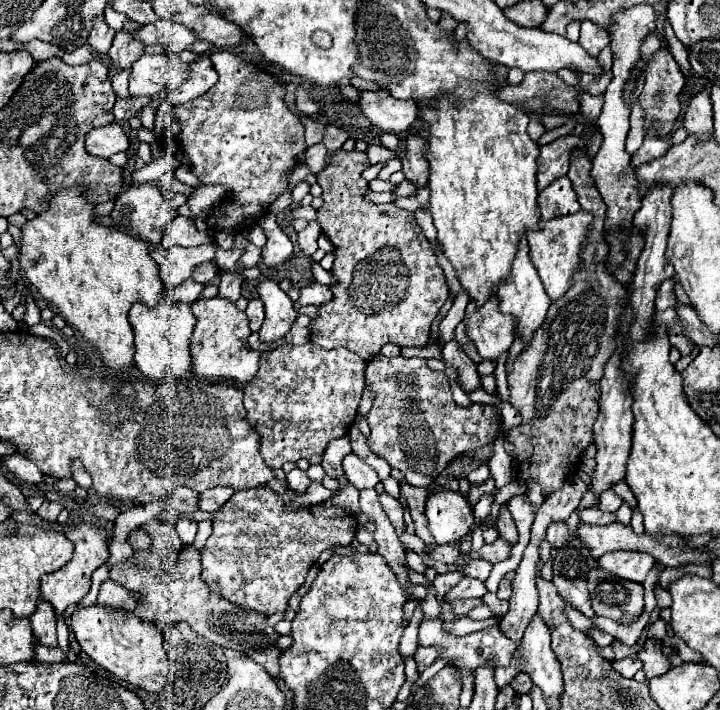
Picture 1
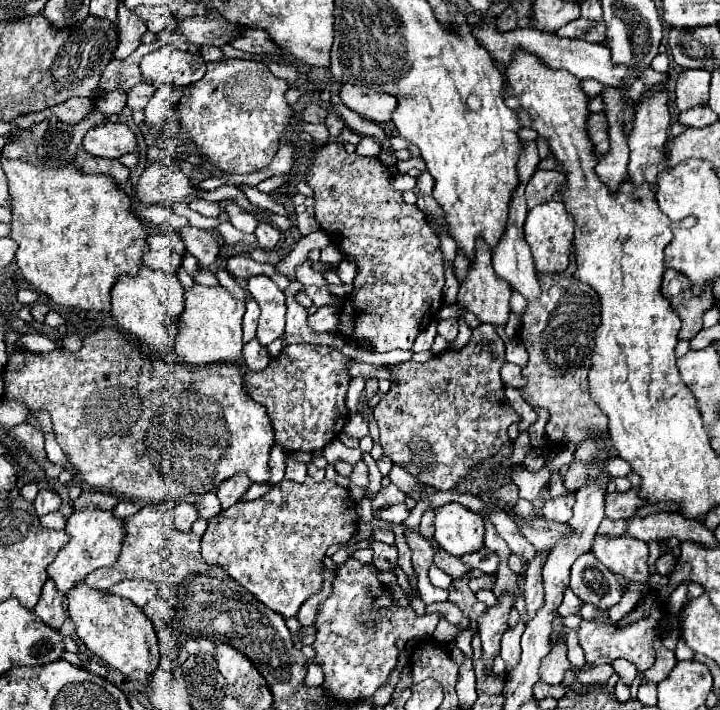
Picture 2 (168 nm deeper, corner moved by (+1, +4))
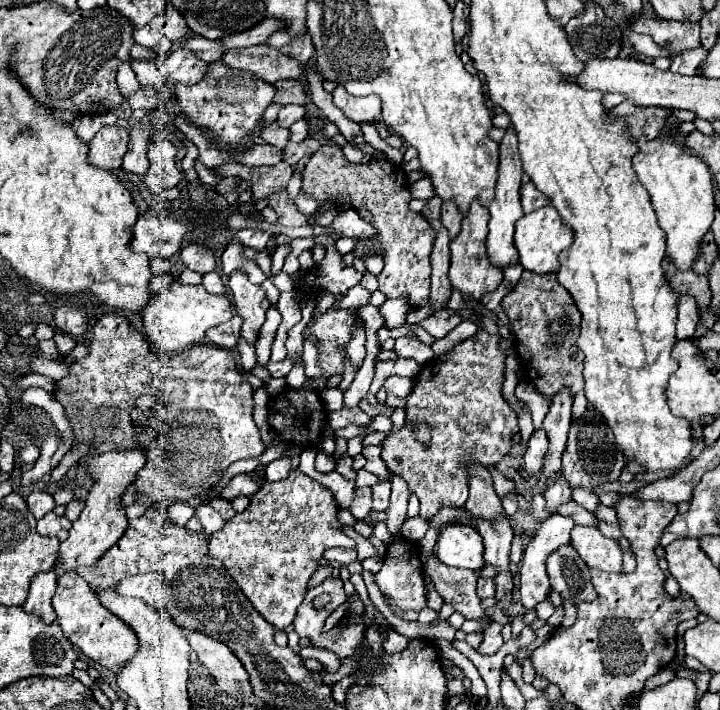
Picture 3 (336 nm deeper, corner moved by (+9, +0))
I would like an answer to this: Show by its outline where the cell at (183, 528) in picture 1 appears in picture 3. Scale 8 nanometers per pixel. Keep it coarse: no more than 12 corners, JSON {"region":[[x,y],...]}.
{"region":[[171,504],[171,522],[185,526],[195,514],[189,504]]}

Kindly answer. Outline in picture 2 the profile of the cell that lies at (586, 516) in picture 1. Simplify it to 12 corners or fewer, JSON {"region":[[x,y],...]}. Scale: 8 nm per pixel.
{"region":[[637,490],[605,496],[605,516],[621,520],[633,516],[645,502]]}

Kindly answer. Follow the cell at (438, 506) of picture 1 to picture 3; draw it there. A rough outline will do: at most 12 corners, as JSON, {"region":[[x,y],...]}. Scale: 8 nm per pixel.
{"region":[[449,526],[437,558],[479,572],[483,540],[475,528]]}

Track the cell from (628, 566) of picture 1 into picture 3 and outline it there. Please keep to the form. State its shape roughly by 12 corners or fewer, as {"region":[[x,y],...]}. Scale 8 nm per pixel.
{"region":[[575,526],[571,544],[591,568],[621,570],[623,552],[593,526]]}

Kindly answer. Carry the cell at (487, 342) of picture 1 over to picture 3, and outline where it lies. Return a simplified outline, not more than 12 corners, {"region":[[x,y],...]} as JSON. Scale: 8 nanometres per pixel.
{"region":[[471,202],[449,242],[453,290],[497,290],[503,270],[487,260],[489,212]]}

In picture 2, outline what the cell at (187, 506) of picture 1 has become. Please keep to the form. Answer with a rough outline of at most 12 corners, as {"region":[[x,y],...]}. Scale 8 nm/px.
{"region":[[215,492],[199,494],[195,508],[199,518],[213,518],[221,512]]}

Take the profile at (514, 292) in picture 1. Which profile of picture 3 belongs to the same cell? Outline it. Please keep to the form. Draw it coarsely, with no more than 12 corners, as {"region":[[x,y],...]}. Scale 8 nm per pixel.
{"region":[[509,126],[499,142],[499,178],[489,204],[487,254],[499,268],[519,262],[515,222],[521,160]]}

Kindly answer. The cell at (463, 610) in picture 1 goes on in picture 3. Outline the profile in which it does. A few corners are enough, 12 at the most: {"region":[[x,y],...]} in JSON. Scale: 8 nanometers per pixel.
{"region":[[329,548],[323,558],[351,564],[357,560],[357,550]]}

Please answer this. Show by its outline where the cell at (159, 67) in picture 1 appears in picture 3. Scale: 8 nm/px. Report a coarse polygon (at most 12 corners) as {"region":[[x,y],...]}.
{"region":[[179,48],[157,64],[169,82],[195,84],[207,64],[189,48]]}

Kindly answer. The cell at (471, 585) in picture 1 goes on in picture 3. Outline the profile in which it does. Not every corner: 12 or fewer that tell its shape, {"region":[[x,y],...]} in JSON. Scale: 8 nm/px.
{"region":[[481,578],[477,594],[481,598],[495,596],[495,580]]}

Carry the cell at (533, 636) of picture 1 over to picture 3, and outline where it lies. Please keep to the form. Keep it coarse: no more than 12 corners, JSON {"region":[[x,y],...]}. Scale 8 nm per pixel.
{"region":[[555,514],[539,526],[519,570],[527,610],[547,598],[545,560],[569,542],[575,522]]}

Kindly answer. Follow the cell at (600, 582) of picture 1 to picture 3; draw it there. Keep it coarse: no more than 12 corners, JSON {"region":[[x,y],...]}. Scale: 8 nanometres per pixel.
{"region":[[571,544],[547,558],[551,590],[595,600],[589,566]]}

